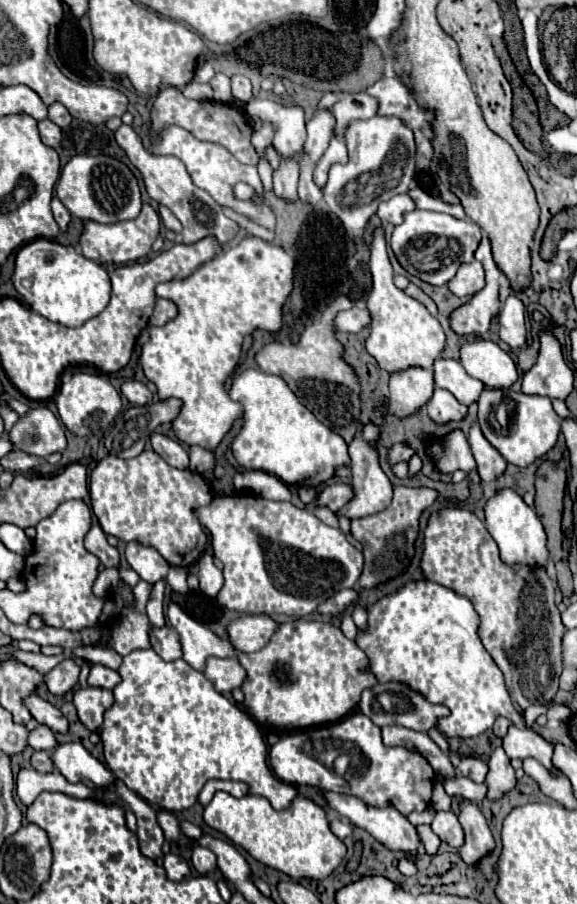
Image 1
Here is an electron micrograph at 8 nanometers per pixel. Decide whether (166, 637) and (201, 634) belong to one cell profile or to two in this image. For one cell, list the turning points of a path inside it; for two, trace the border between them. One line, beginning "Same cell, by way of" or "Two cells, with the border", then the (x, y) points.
Two cells, with the border (168, 624), (171, 625), (171, 627), (174, 627), (174, 630), (176, 630), (177, 635), (179, 636), (180, 642), (182, 643), (183, 658)

